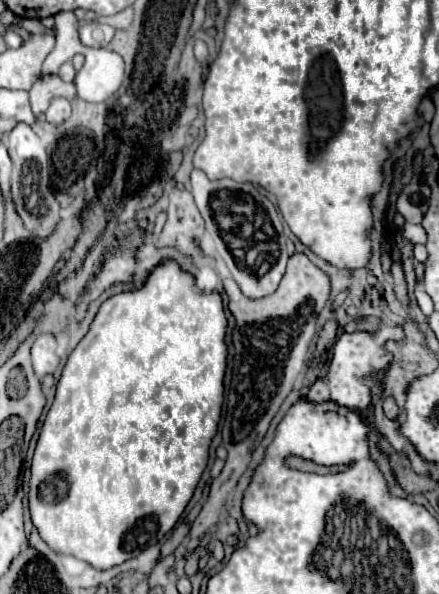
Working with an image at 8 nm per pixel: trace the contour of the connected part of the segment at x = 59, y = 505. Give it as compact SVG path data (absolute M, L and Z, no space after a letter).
M166 258L160 264L156 264L150 270L142 288L134 292L114 294L100 306L96 318L90 324L88 334L78 342L74 352L68 356L68 362L56 386L56 398L42 424L42 432L40 432L38 446L30 466L32 522L38 528L42 540L52 550L80 558L98 570L106 570L138 556L148 546L158 544L174 528L186 504L190 502L194 488L208 464L208 448L212 438L218 432L218 422L220 422L222 402L224 402L224 374L226 374L226 356L228 356L226 330L228 330L228 318L224 314L222 296L218 292L200 292L196 288L196 278L172 258Z

